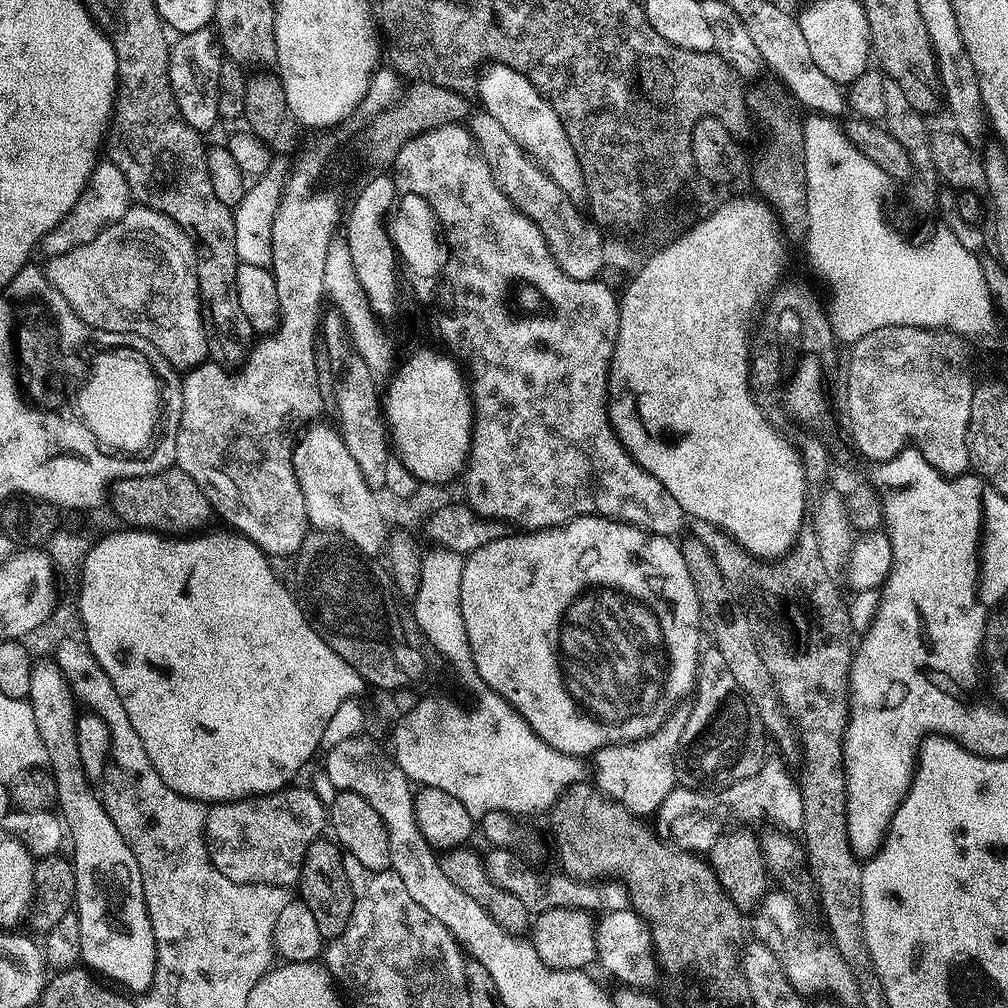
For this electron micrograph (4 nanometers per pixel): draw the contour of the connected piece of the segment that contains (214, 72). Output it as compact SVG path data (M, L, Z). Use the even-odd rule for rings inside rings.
M211 27L194 30L193 33L181 35L176 44L171 45L168 54L168 73L170 86L174 94L174 102L182 114L184 121L195 132L207 134L215 124L218 124L218 74L222 49L218 37Z

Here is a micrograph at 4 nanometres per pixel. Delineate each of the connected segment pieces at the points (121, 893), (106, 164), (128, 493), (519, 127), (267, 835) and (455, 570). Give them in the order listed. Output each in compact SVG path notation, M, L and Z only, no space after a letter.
M37 659L33 663L30 674L30 690L26 699L32 704L38 735L46 746L48 755L46 764L54 778L58 812L63 819L70 848L72 844L70 859L76 875L74 911L82 934L80 958L83 967L99 974L105 981L111 982L129 993L139 994L151 986L156 969L156 939L154 930L150 926L150 914L146 910L142 870L138 870L138 858L134 854L134 850L130 850L126 838L122 838L122 834L118 834L118 826L114 826L110 814L104 809L103 799L83 772L82 759L78 752L78 730L76 729L78 701L74 695L73 685L68 683L64 669L56 663L55 659Z
M101 159L90 174L88 186L78 198L78 202L62 218L62 222L58 222L58 226L51 228L40 239L39 251L41 253L44 251L43 255L50 257L64 254L66 250L74 250L74 246L90 242L90 238L97 236L107 224L113 224L114 221L123 218L133 204L132 191L126 182L126 174L122 174L122 170L118 170L118 166L111 160Z
M175 466L164 468L149 476L129 476L127 480L117 480L110 489L110 505L125 520L125 525L136 530L147 530L164 534L192 534L197 531L196 515L199 514L199 504L205 503L206 497L200 487L180 468Z
M492 64L488 73L478 80L478 97L483 111L490 114L502 125L502 130L518 142L518 146L534 163L543 170L564 193L575 202L585 199L584 175L582 166L578 166L578 154L574 154L574 146L570 146L570 138L550 102L532 85L526 77L518 74L518 70L510 70L510 66Z
M289 786L265 796L216 802L207 809L204 839L208 856L230 882L292 886L299 881L306 850L326 828L326 804L311 787Z
M432 546L421 558L421 586L415 599L411 601L412 616L415 627L423 636L428 637L428 643L452 666L453 672L461 682L472 686L478 682L473 666L473 656L470 650L469 638L466 635L465 619L461 608L462 570L465 557L446 547Z

